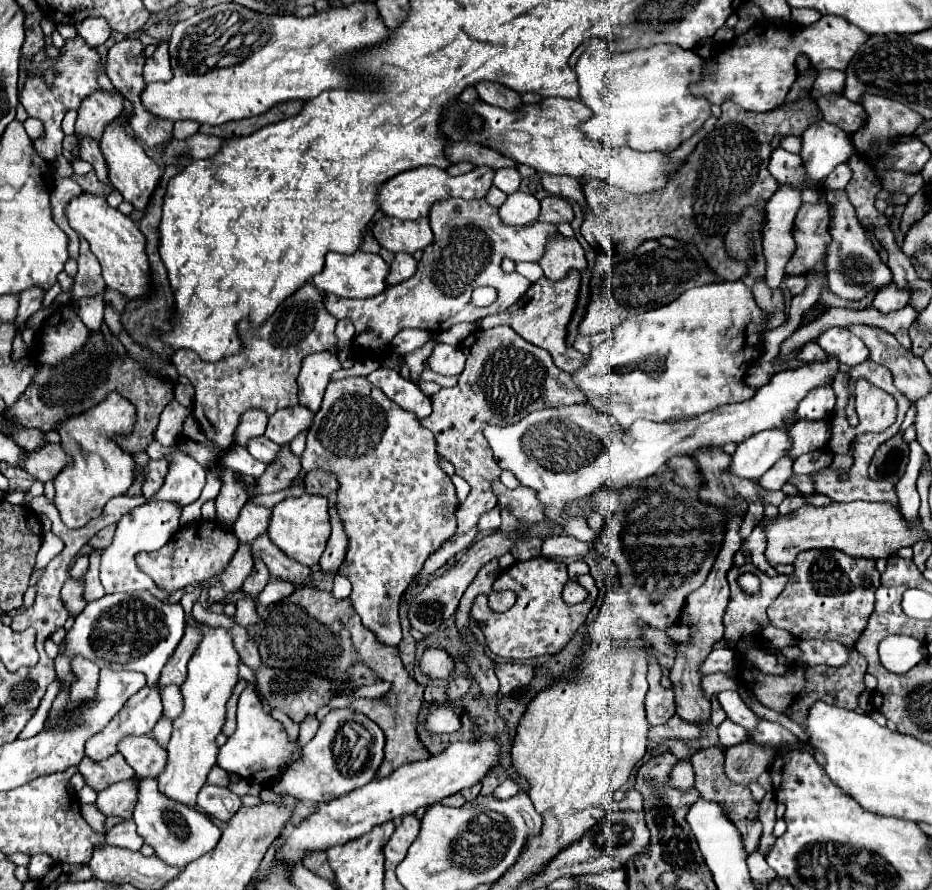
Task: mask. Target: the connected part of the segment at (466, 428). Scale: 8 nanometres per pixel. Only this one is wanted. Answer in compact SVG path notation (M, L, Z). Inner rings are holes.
M496 326L492 330L472 332L464 340L464 354L466 368L460 374L458 386L442 388L432 396L432 414L421 420L421 424L434 432L438 454L454 464L456 474L462 476L472 486L472 490L458 508L456 534L442 546L442 550L434 552L426 560L424 570L416 576L416 580L428 578L432 572L442 568L448 558L466 550L478 536L480 516L498 504L498 498L492 492L492 482L500 478L502 470L498 470L492 454L488 454L488 444L482 436L482 430L490 424L510 426L510 422L520 422L534 410L586 402L582 390L574 386L572 376L558 370L546 350L522 340L510 326Z

